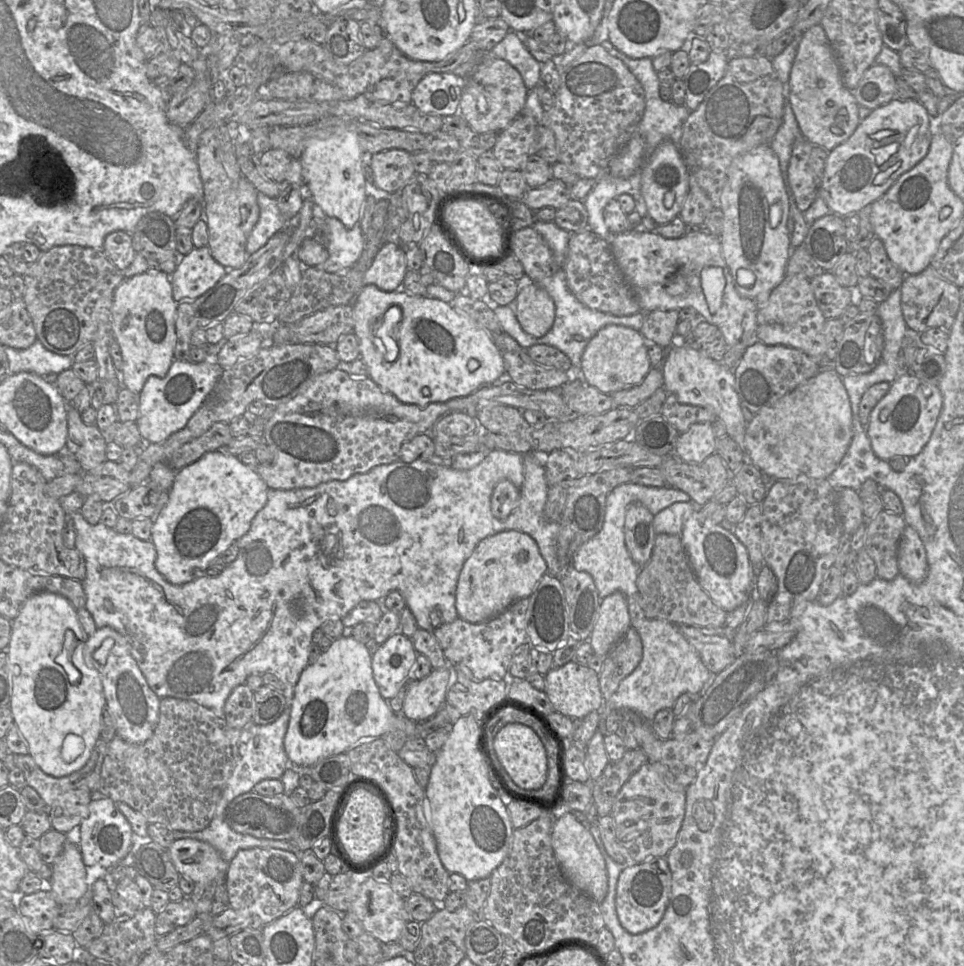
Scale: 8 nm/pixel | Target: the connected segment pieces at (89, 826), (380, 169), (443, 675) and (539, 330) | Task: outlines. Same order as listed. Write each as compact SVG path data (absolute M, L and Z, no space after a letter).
M107 797L91 801L88 815L78 829L78 846L86 866L110 868L126 857L132 845L133 831L117 804Z
M389 149L372 154L371 168L380 194L401 190L415 175L412 154L401 149Z
M450 665L433 669L421 680L412 681L406 693L402 715L414 722L432 718L445 704L450 684Z
M522 283L516 299L507 306L514 311L523 330L535 338L543 337L553 325L554 301L537 283Z

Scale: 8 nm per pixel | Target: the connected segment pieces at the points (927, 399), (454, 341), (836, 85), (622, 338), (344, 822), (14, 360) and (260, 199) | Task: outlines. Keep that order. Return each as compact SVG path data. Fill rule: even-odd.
M899 375L889 391L872 409L866 432L875 455L882 460L894 456L914 457L929 442L943 408L938 385L924 382L915 375Z
M369 284L362 287L352 307L353 333L358 339L360 358L367 366L368 377L402 403L424 407L430 403L447 402L453 398L468 396L481 386L493 384L506 377L502 354L485 329L462 310L455 310L442 300L409 292L386 292ZM391 307L400 308L400 321L395 334L399 353L395 361L388 362L384 358L383 343L376 334L376 329L381 325L379 320Z
M820 24L802 34L787 83L787 93L803 137L828 152L848 140L860 123L859 104L843 83L840 67Z
M621 325L600 329L586 345L581 357L584 381L601 393L612 394L640 383L651 369L645 338L639 331Z
M367 789L353 791L336 823L336 832L345 851L361 861L377 851L384 837L386 815L381 800Z
M37 339L27 349L5 347L8 360L8 371L11 374L19 372L34 373L38 376L56 374L71 368L73 357L62 356L47 350Z
M258 192L257 203L259 207L259 219L246 242L248 255L262 248L275 233L286 227L288 220L290 220L281 214L275 198Z

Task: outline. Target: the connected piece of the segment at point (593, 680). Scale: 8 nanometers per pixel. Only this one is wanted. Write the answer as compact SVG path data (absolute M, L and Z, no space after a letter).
M574 660L550 669L545 675L545 693L555 711L571 719L583 718L604 705L599 674Z

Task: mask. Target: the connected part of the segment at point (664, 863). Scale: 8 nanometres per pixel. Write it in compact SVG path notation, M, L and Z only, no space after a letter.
M667 857L624 865L616 888L616 912L622 927L631 934L640 934L656 927L666 913L670 891L671 869Z

